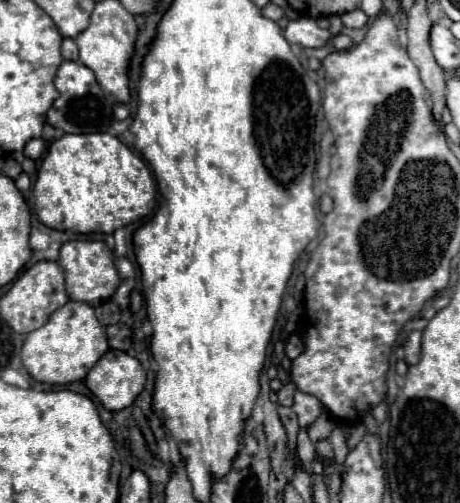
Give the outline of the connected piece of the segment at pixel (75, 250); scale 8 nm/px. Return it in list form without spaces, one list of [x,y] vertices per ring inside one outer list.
[[[70,240],[62,244],[58,264],[62,266],[66,276],[66,294],[70,296],[70,300],[88,304],[104,302],[112,298],[120,284],[120,276],[114,266],[114,254],[102,240]]]

